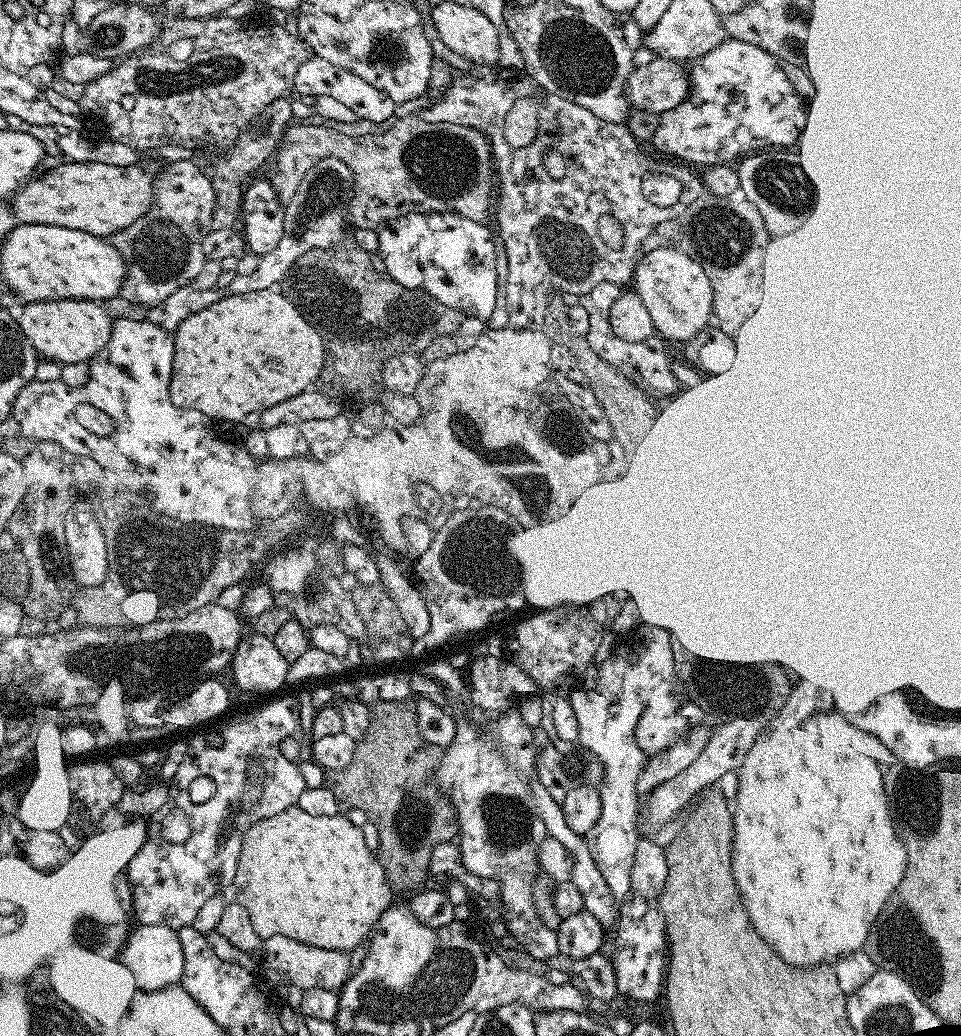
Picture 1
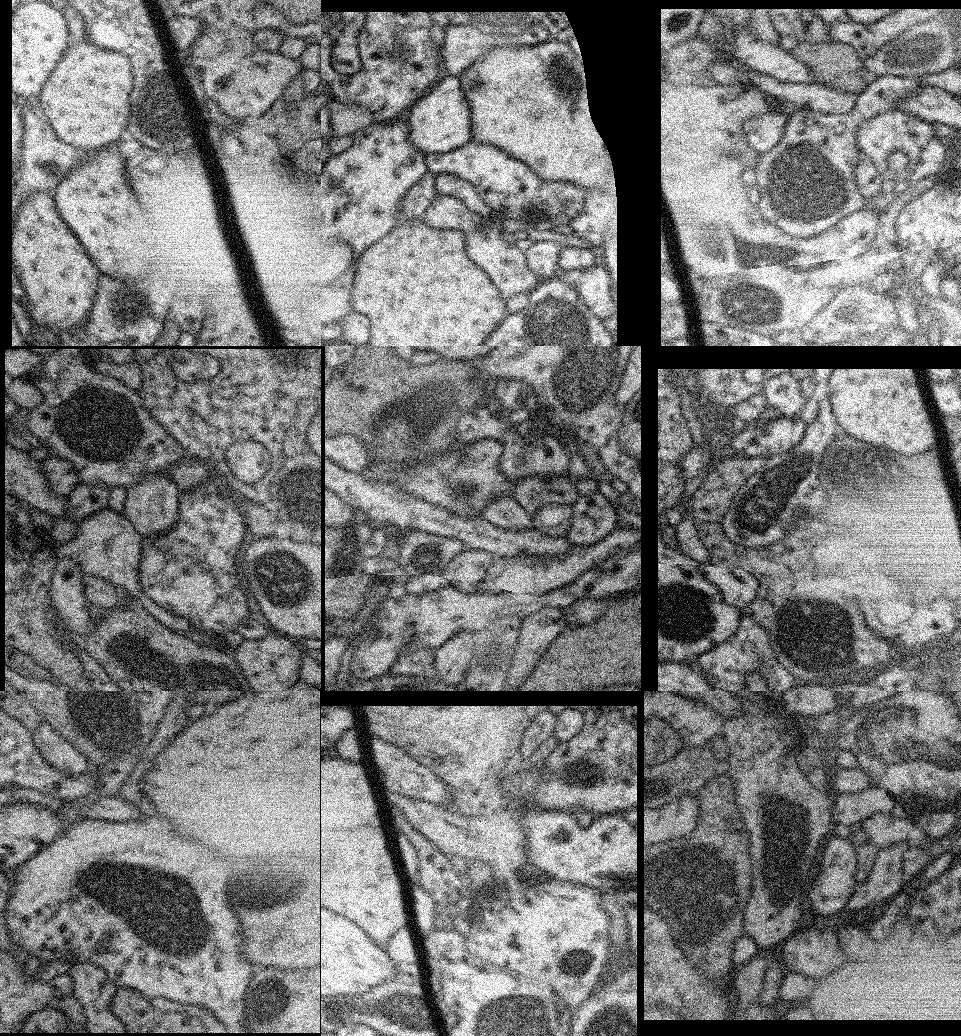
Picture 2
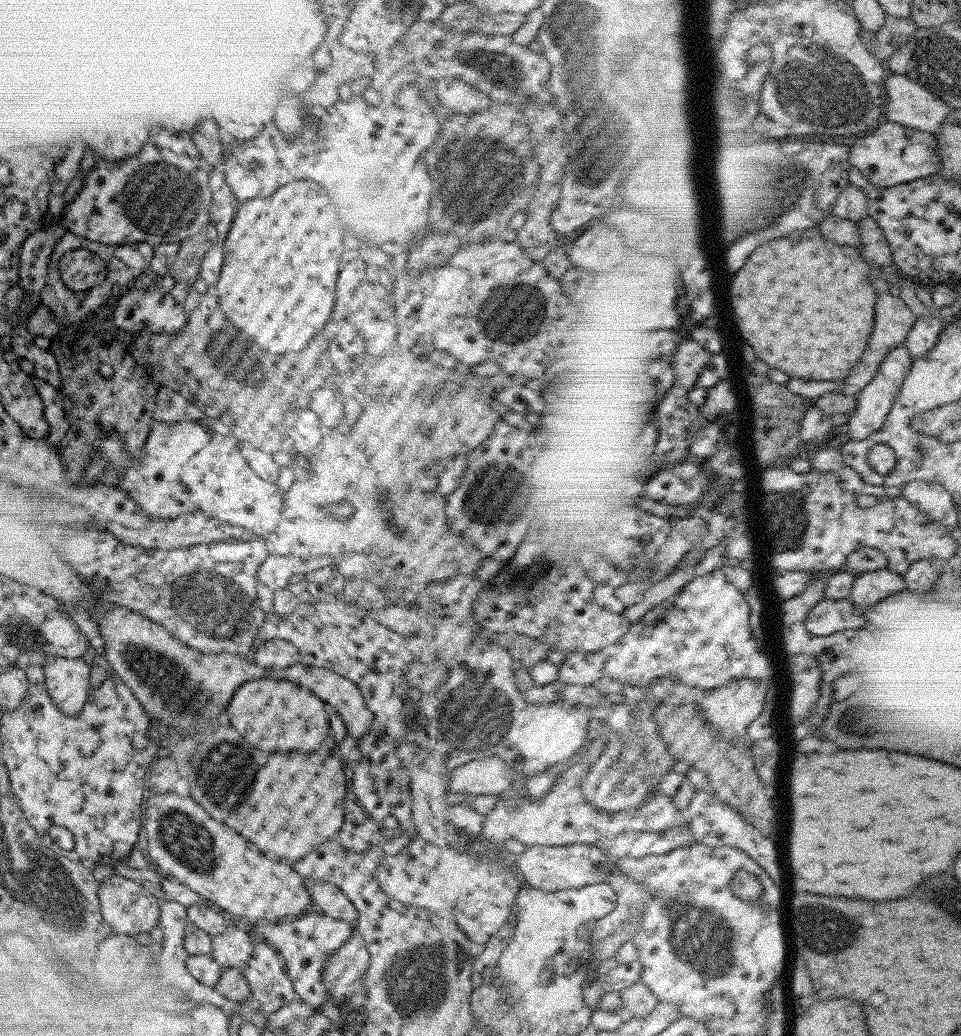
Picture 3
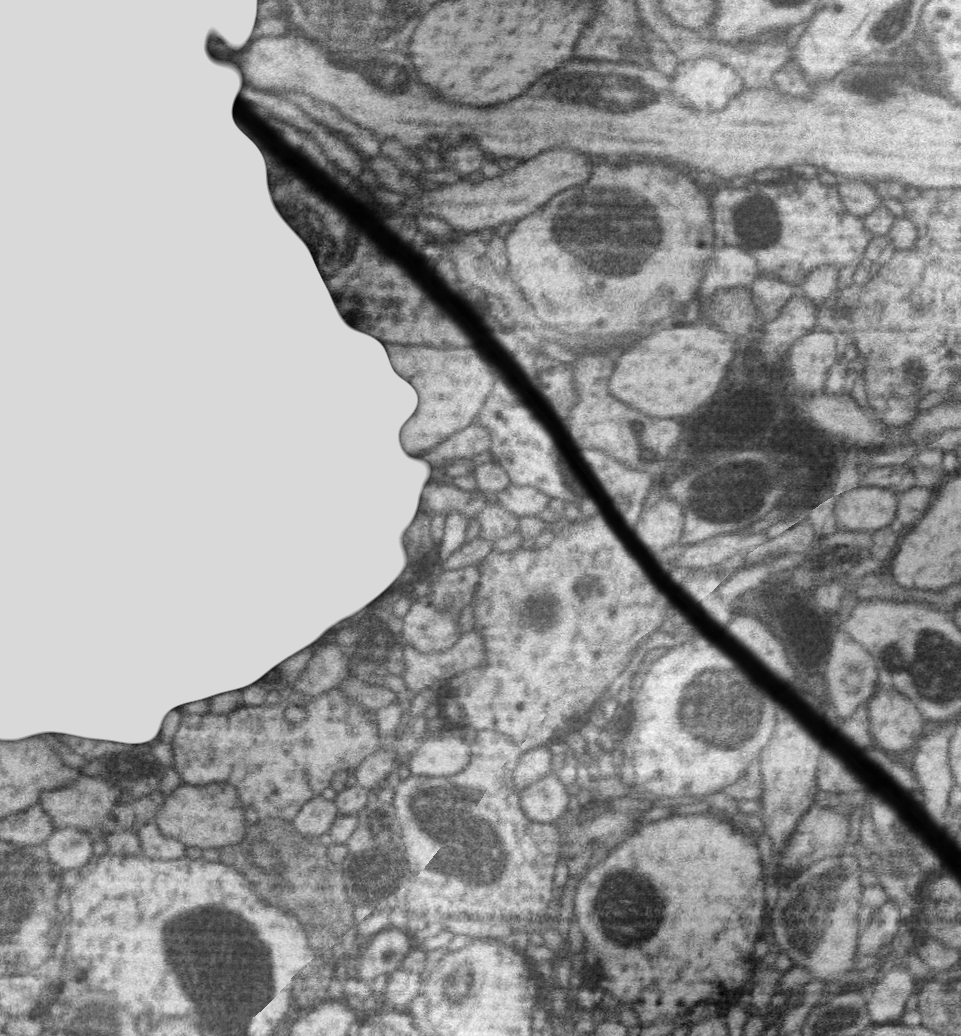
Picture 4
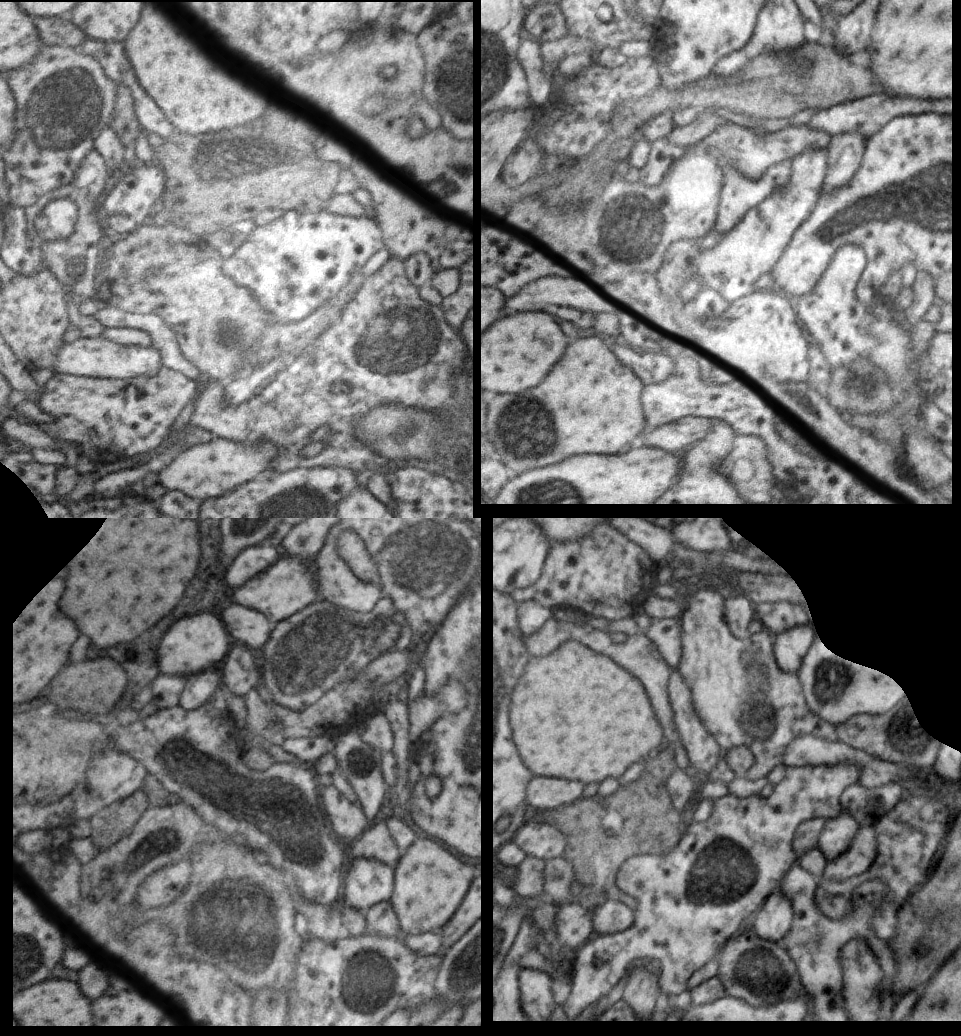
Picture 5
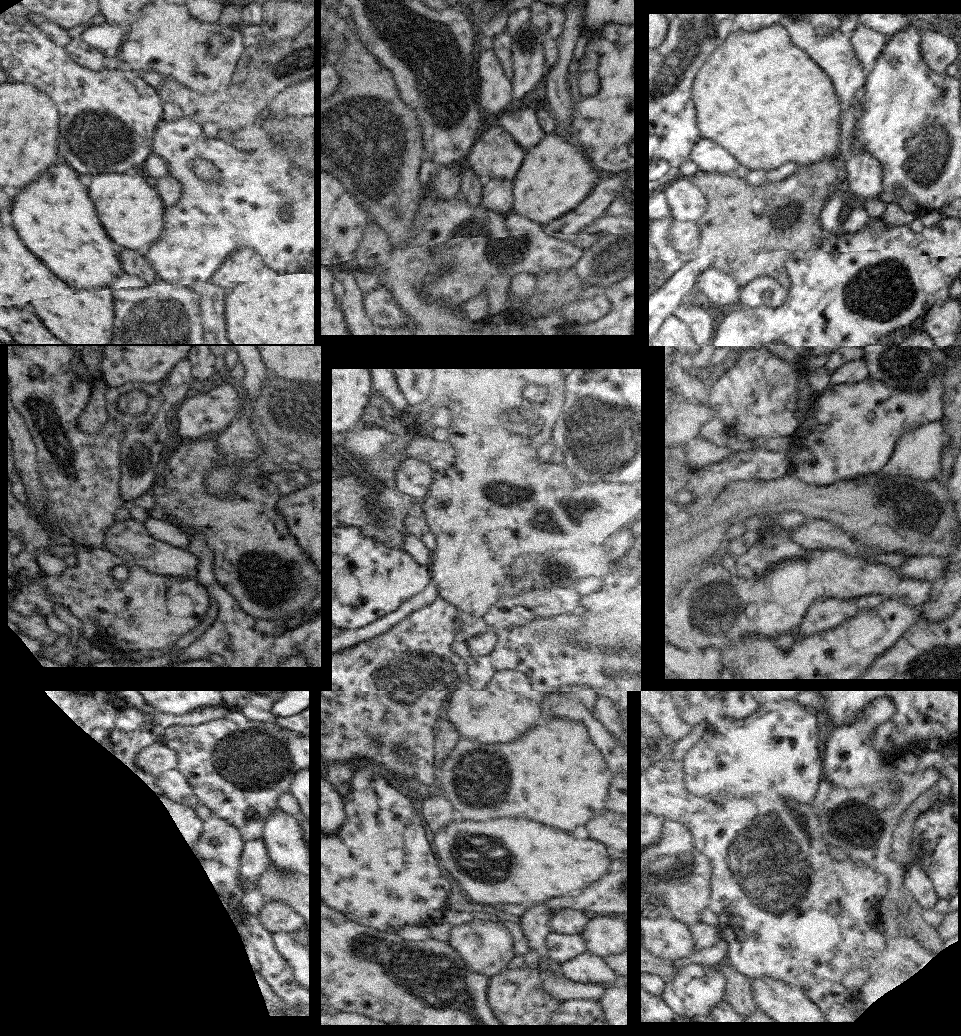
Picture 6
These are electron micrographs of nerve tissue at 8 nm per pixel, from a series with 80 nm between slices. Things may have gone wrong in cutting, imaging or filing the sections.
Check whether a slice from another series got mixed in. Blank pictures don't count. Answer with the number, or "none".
4

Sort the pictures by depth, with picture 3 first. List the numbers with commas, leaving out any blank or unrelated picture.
3, 5, 6, 1, 2

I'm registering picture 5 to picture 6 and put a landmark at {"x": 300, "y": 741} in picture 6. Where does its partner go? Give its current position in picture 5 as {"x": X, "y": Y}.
{"x": 334, "y": 479}

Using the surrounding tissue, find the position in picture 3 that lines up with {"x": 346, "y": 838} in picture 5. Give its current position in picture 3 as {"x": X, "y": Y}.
{"x": 622, "y": 203}

